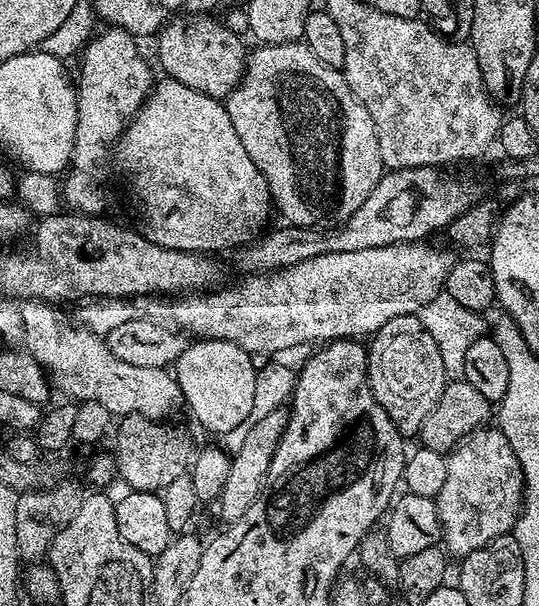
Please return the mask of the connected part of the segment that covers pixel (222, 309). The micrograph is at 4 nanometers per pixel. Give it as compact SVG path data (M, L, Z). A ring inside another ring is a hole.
M417 241L395 243L378 249L358 249L354 253L326 253L322 257L310 257L310 261L302 261L275 273L248 275L233 287L221 286L207 293L134 299L92 297L77 306L81 307L77 309L74 319L79 326L101 337L108 336L110 329L118 329L118 325L131 319L152 319L156 323L167 323L181 333L194 335L192 337L197 340L230 341L230 345L238 345L238 349L247 351L253 357L274 357L282 349L290 349L290 345L323 345L334 339L359 340L364 337L360 335L375 335L378 329L382 329L382 325L386 325L386 321L394 317L417 314L420 308L442 294L454 255L448 251L439 251L436 247L427 247L428 245L427 242Z

